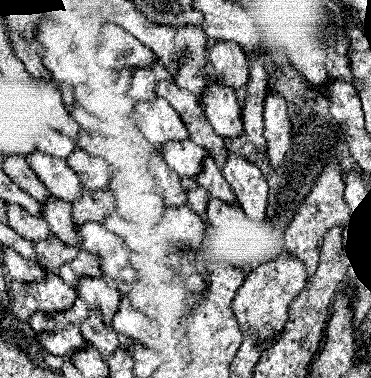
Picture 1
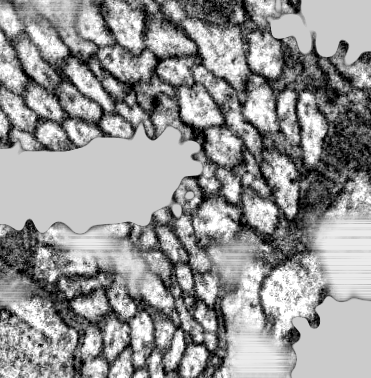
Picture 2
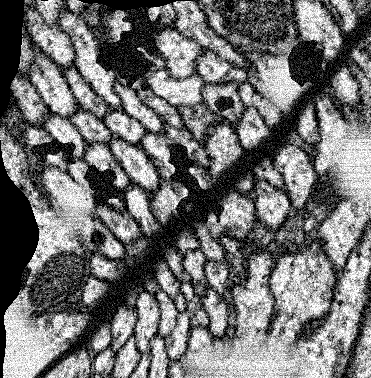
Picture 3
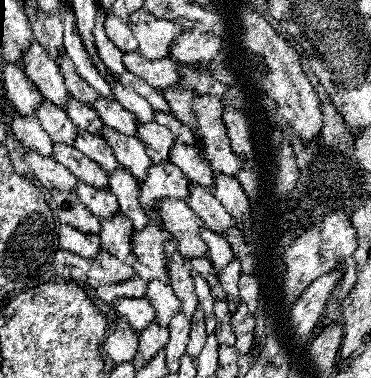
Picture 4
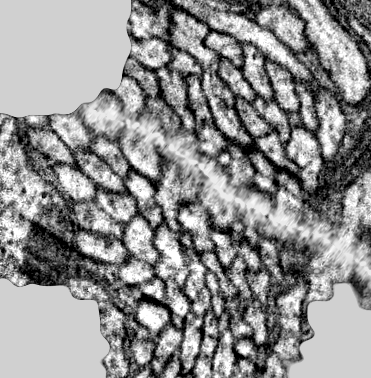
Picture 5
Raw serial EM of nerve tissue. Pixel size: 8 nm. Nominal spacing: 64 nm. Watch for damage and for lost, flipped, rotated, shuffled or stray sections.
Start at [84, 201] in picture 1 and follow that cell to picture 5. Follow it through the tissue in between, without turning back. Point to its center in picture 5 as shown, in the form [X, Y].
[179, 186]

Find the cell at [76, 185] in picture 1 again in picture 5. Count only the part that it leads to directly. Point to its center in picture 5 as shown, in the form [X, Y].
[138, 149]

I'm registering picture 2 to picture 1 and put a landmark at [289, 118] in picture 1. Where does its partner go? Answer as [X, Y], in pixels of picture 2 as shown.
[321, 104]

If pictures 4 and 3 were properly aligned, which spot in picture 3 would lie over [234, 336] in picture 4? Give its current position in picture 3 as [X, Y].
[206, 325]

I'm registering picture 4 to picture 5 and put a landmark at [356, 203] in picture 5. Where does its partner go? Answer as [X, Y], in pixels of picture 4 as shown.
[311, 257]

